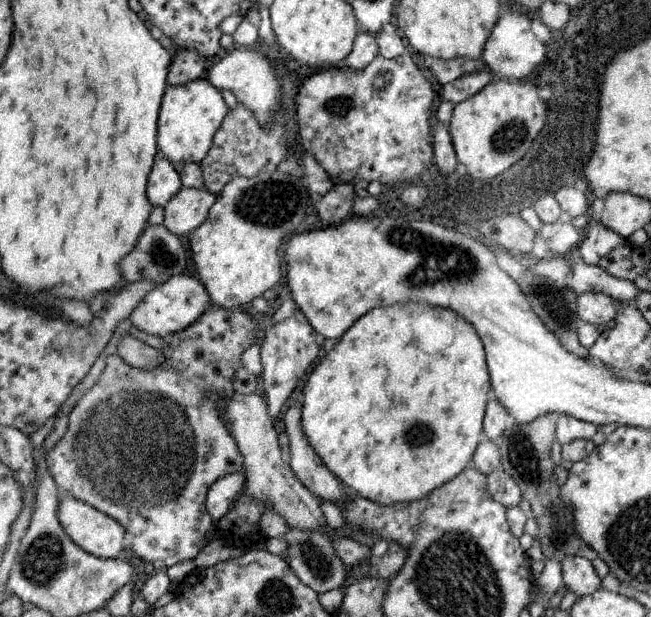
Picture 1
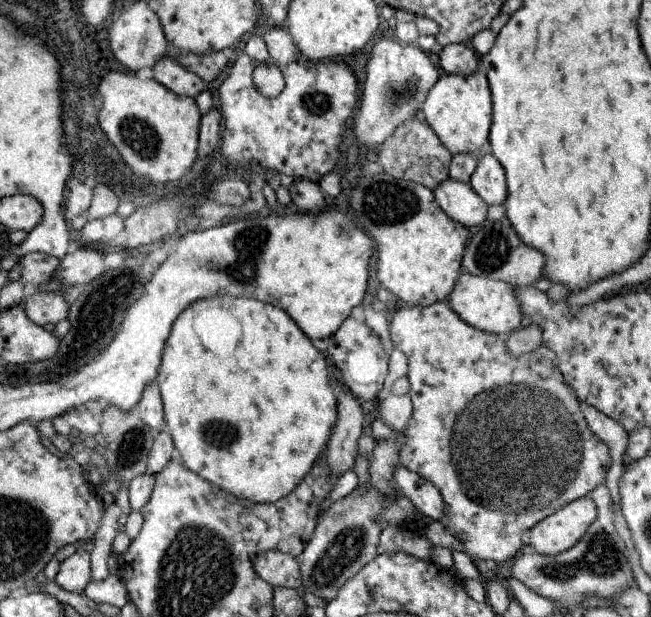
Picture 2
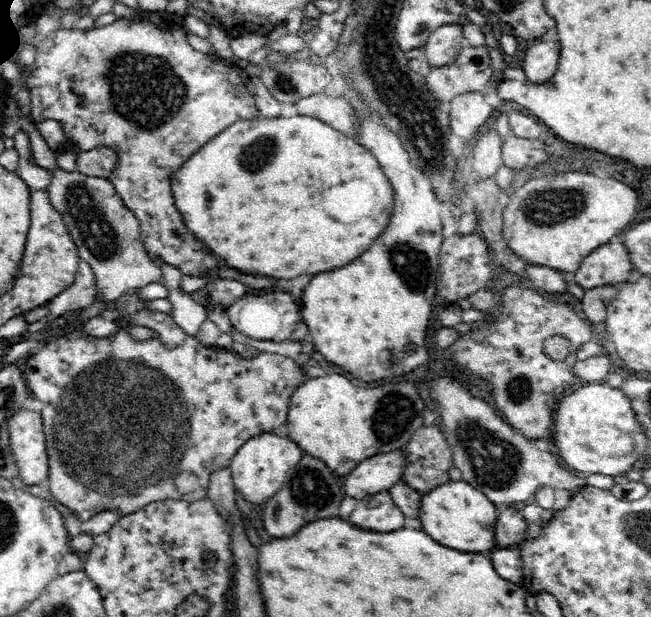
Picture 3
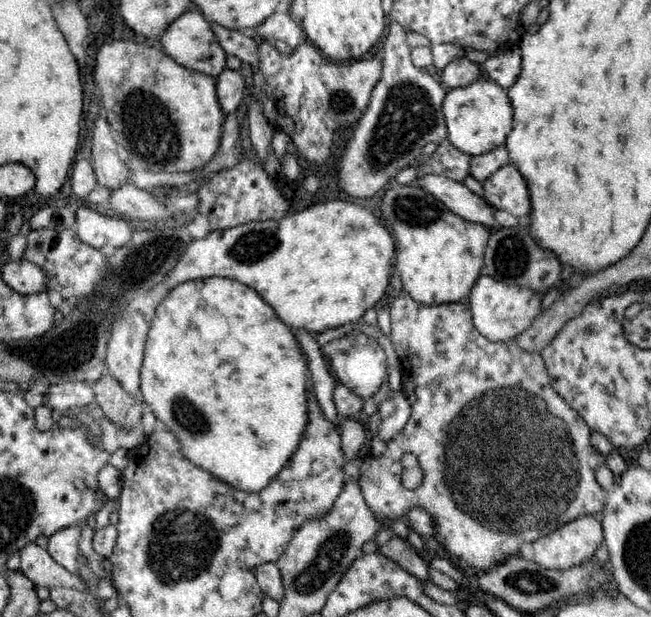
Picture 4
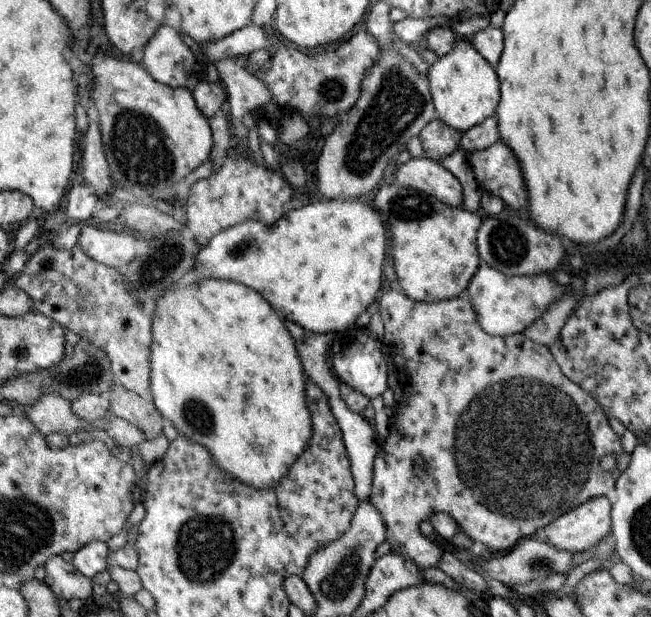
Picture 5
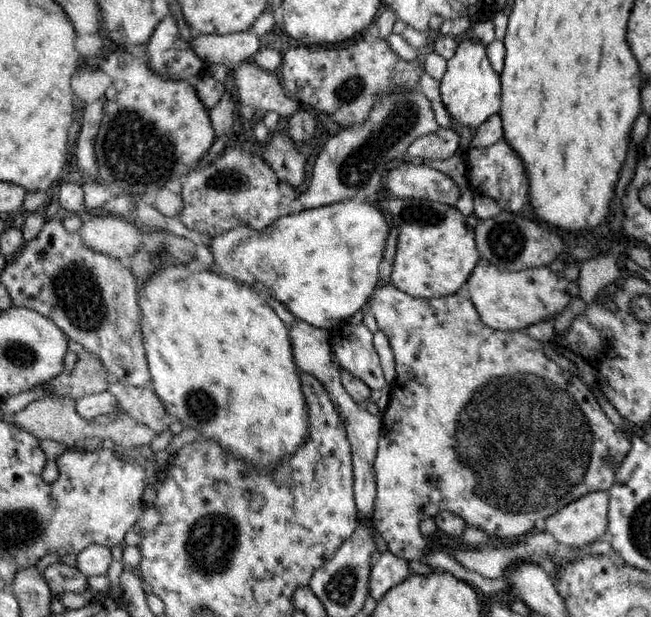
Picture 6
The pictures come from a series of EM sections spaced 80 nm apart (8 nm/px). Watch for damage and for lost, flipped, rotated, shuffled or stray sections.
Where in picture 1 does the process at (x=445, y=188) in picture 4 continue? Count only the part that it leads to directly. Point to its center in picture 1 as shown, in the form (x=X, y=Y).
(x=186, y=210)

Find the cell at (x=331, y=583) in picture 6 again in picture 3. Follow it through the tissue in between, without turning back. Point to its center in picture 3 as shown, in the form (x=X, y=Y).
(x=105, y=234)

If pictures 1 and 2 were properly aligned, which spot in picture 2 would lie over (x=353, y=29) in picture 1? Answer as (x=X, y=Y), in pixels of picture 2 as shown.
(x=297, y=29)

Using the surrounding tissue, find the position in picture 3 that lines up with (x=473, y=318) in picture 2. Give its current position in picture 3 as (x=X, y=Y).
(x=258, y=440)

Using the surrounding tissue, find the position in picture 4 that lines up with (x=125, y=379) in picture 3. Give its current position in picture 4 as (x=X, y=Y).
(x=462, y=472)

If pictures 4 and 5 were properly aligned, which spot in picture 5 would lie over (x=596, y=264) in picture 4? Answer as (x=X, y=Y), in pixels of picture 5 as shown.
(x=592, y=248)

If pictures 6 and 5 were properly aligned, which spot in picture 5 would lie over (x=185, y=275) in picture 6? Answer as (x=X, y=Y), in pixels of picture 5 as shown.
(x=191, y=279)

